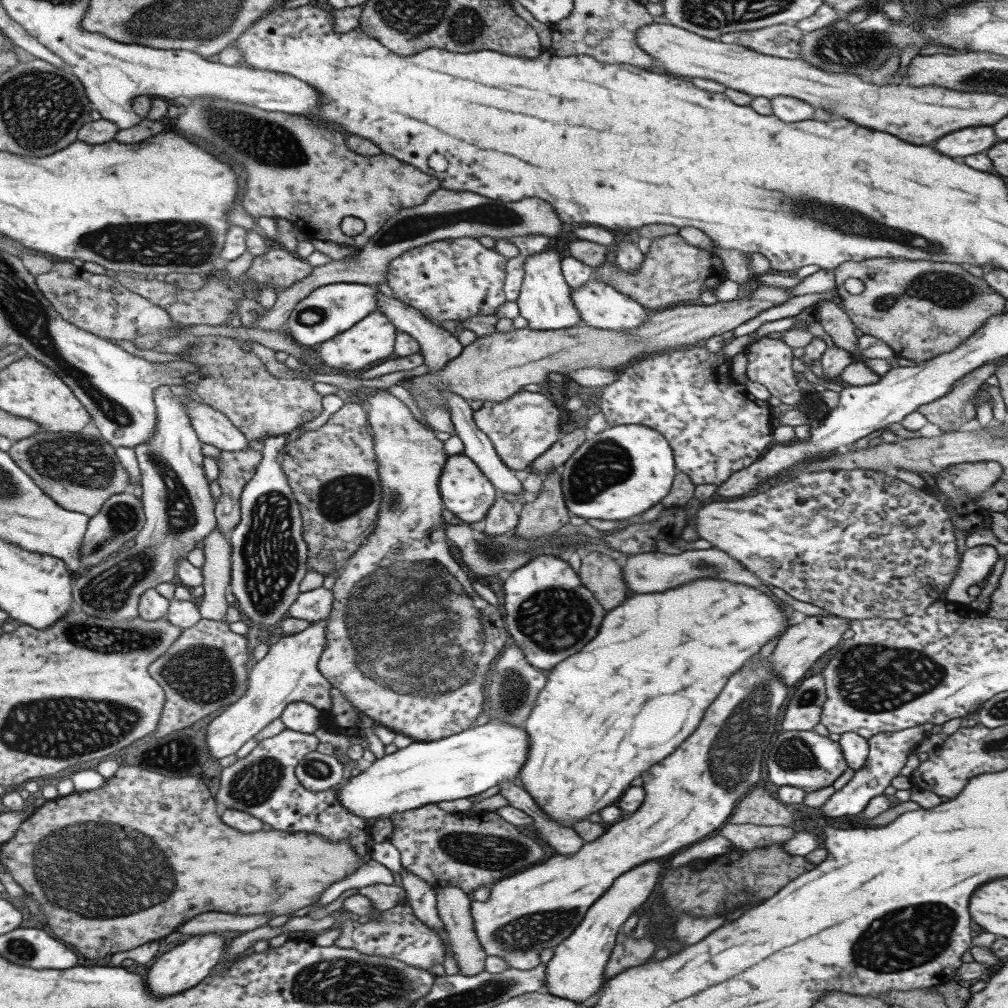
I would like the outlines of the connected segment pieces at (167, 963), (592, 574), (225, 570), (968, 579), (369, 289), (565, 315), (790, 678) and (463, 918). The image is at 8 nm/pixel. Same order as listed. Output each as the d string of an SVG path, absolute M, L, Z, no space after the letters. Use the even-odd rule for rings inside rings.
M220 933L187 936L183 943L179 943L149 964L148 976L144 978L146 988L156 998L168 998L188 988L194 988L208 976L212 966L218 963L225 944L226 940Z
M598 551L583 553L579 576L606 610L612 610L626 600L622 567L612 557Z
M216 528L204 538L204 557L206 562L202 566L202 582L204 594L201 596L199 613L201 617L218 622L226 621L226 610L229 603L226 600L226 588L232 579L231 544Z
M986 544L968 548L961 557L958 572L946 591L945 601L969 605L975 597L967 593L968 587L986 580L1000 557L994 546Z
M338 282L336 284L326 284L326 286L318 287L316 290L310 292L304 300L300 300L295 305L294 310L291 311L291 315L287 320L285 330L301 345L314 346L314 344L326 342L327 340L333 339L337 334L352 328L362 318L366 318L368 314L376 311L378 309L378 297L376 297L376 294L378 294L377 286L367 284Z
M549 248L526 258L524 278L516 302L520 316L526 318L530 330L563 330L580 324L580 313L570 297L571 288L562 274L561 262L558 252Z
M808 616L799 624L790 625L784 634L780 636L776 647L770 655L770 672L774 670L782 679L786 686L796 685L804 679L804 674L810 670L825 652L834 648L840 640L842 634L850 628L852 620L844 620L840 616Z
M451 885L437 888L437 892L438 914L450 938L460 974L476 976L484 971L487 956L474 931L470 912L472 897Z

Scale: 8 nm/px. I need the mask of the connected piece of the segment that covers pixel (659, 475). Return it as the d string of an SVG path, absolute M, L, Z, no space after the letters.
M626 424L599 433L589 432L584 444L560 468L560 473L562 494L570 515L598 520L598 524L601 524L627 520L656 506L670 492L672 480L676 476L676 466L673 451L665 436L643 425Z

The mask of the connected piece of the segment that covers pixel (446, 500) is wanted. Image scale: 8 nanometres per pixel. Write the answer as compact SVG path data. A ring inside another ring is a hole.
M462 454L449 456L442 468L438 488L446 510L450 510L459 520L470 526L484 520L488 509L495 503L496 494L492 482L484 476L476 464L472 463L470 458Z

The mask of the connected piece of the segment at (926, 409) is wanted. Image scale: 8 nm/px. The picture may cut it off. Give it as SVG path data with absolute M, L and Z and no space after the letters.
M992 363L968 372L953 385L950 393L923 404L917 411L922 413L928 422L938 426L942 432L958 431L960 426L977 417L977 408L969 399L976 395L996 370L997 363Z

